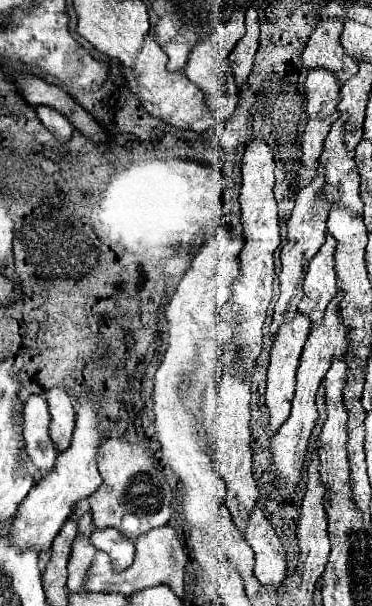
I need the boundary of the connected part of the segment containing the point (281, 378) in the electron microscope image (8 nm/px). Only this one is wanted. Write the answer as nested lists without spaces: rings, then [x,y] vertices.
[[[297,312],[295,318],[291,322],[285,322],[275,340],[273,340],[273,348],[271,348],[271,362],[269,362],[269,374],[267,374],[267,406],[269,406],[269,414],[271,414],[271,420],[269,420],[269,432],[275,434],[279,430],[279,426],[289,418],[289,412],[291,412],[291,400],[293,400],[293,390],[295,390],[295,372],[299,368],[299,358],[301,358],[301,352],[303,352],[303,346],[305,346],[305,340],[309,336],[309,330],[311,330],[311,320],[309,316]]]

